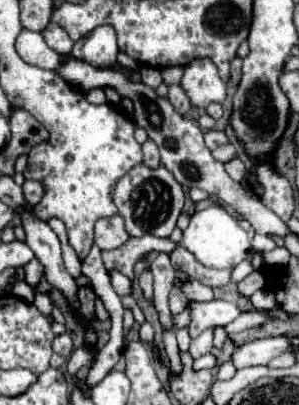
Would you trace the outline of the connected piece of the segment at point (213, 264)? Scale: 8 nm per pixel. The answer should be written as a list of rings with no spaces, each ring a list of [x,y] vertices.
[[[211,205],[191,215],[189,227],[183,231],[183,239],[179,241],[179,245],[183,245],[189,253],[193,253],[199,263],[211,269],[233,269],[251,253],[251,241],[247,231],[241,229],[237,221],[217,205]]]

